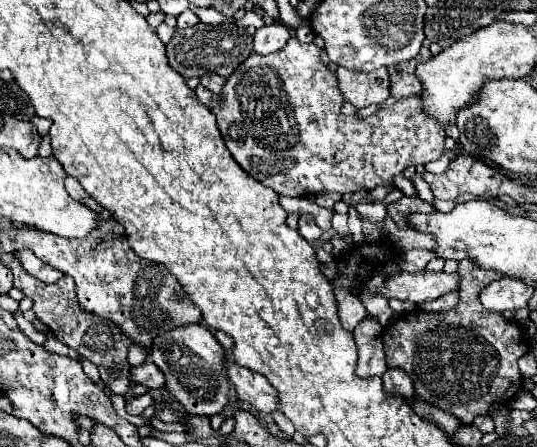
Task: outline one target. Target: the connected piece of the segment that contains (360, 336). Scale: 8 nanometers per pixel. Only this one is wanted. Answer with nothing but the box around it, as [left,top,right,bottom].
[353,316,387,378]

